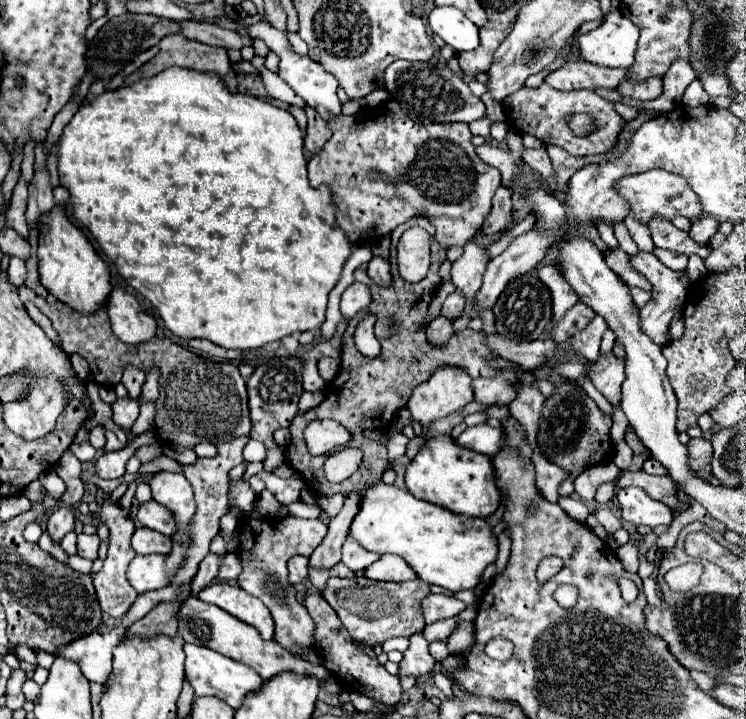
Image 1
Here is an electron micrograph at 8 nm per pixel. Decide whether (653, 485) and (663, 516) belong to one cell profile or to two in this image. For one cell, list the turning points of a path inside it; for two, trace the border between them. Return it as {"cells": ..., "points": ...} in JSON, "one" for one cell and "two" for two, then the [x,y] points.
{"cells":"two","points":[[617,489],[630,486],[641,488],[648,496],[663,502],[674,511]]}

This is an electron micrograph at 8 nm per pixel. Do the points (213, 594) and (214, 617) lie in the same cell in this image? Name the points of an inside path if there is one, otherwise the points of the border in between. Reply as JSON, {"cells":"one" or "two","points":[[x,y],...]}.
{"cells":"two","points":[[199,599],[203,600],[206,604],[213,604],[215,607],[222,608],[223,611],[227,612],[227,615],[232,615],[235,619],[242,622]]}

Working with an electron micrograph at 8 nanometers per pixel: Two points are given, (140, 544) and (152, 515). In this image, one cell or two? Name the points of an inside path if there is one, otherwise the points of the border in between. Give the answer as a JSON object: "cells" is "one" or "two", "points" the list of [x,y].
{"cells":"two","points":[[142,527],[151,528],[156,532],[160,532],[160,534],[163,534],[164,536],[171,537]]}

